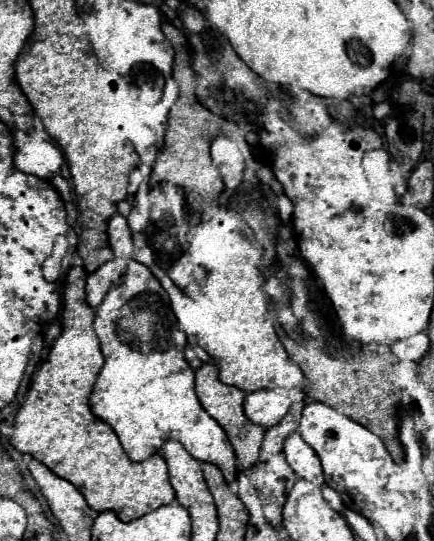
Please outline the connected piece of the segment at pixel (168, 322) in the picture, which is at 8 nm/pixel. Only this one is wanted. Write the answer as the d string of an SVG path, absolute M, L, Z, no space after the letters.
M134 259L128 261L126 281L120 287L108 291L104 303L98 307L94 315L94 331L100 337L104 365L90 393L90 403L92 403L90 407L98 419L106 421L116 431L122 443L122 449L128 453L128 457L136 463L144 461L150 455L154 455L164 445L164 441L174 439L184 447L184 451L188 451L200 463L212 463L220 467L226 483L232 483L236 479L234 451L228 443L224 429L216 423L216 419L212 419L204 411L204 407L198 401L194 387L195 371L184 359L186 335L178 327L178 321L172 313L166 291L152 277L146 265Z

